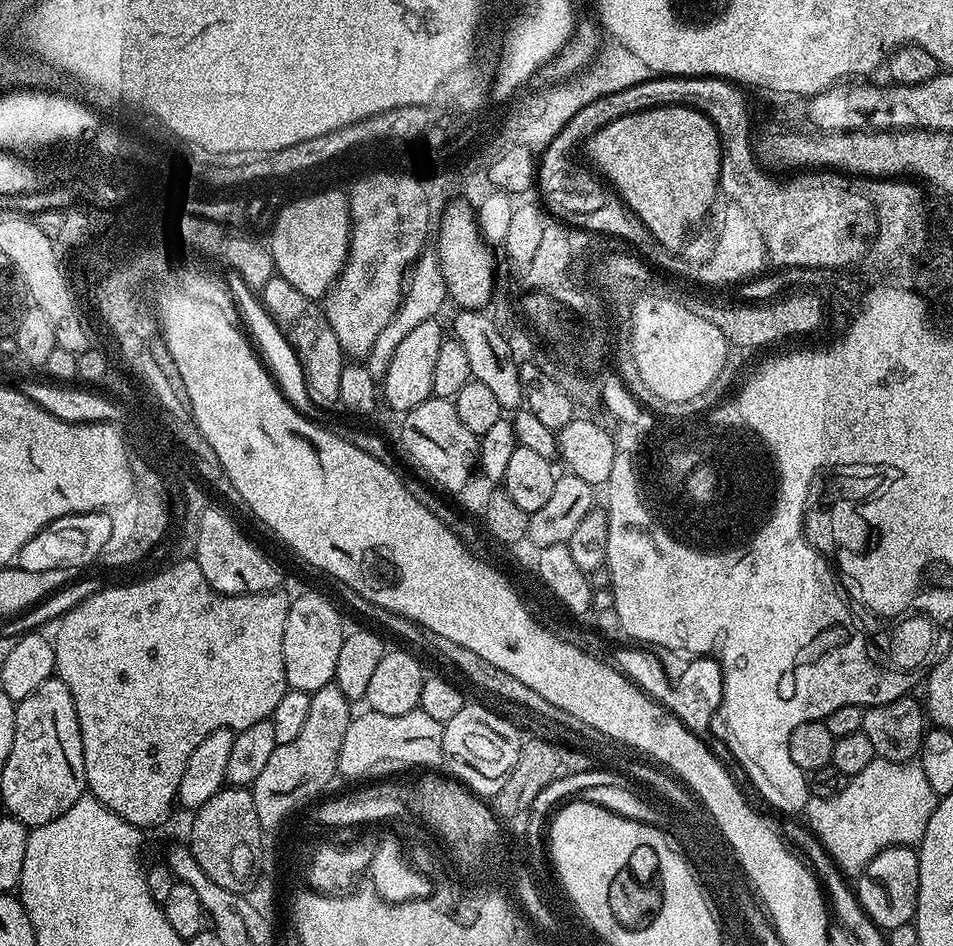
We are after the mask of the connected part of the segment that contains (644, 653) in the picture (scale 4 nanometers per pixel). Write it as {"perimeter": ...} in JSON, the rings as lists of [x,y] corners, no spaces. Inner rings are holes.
{"perimeter":[[[622,648],[615,652],[613,663],[632,683],[643,689],[645,695],[665,707],[677,720],[696,735],[703,735],[714,710],[723,705],[724,672],[715,657],[693,657],[680,676],[680,688],[674,686],[663,664],[646,648]]]}

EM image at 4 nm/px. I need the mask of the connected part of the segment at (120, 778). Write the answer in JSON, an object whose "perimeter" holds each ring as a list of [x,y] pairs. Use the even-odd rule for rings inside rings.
{"perimeter":[[[188,558],[181,564],[172,564],[165,572],[160,572],[157,576],[152,576],[149,580],[140,580],[137,584],[124,584],[121,588],[101,587],[90,598],[86,598],[86,602],[82,602],[78,606],[74,606],[74,610],[70,610],[66,615],[60,617],[61,625],[58,629],[58,636],[55,640],[56,645],[56,671],[55,675],[62,681],[66,682],[66,686],[70,690],[70,694],[74,698],[74,706],[78,714],[78,726],[82,734],[82,754],[84,755],[84,783],[87,791],[95,796],[98,802],[106,805],[114,814],[118,814],[126,822],[130,822],[134,827],[147,830],[155,824],[160,824],[172,812],[172,803],[177,803],[180,794],[180,783],[182,782],[182,774],[186,774],[186,762],[190,758],[190,754],[194,754],[194,750],[198,750],[198,742],[202,742],[202,738],[206,738],[210,734],[214,734],[214,730],[222,730],[223,728],[231,728],[239,730],[254,726],[254,722],[262,722],[269,719],[274,710],[274,706],[278,706],[278,702],[282,702],[282,694],[287,692],[289,687],[286,682],[286,670],[282,662],[282,634],[286,634],[286,614],[288,613],[288,605],[290,596],[284,593],[284,590],[275,592],[259,592],[258,594],[246,594],[245,596],[227,596],[221,592],[216,592],[206,582],[206,574],[202,574],[202,570],[197,566],[195,559]]]}

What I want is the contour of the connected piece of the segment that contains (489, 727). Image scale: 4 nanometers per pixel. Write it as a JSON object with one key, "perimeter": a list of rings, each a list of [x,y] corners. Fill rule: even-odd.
{"perimeter":[[[472,702],[465,703],[464,708],[458,710],[454,718],[443,721],[443,725],[442,750],[447,771],[481,797],[495,797],[506,778],[510,778],[514,762],[518,762],[522,743],[519,730],[506,717]]]}

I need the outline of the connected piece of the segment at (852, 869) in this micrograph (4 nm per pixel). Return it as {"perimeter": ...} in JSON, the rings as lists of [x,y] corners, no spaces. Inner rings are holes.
{"perimeter":[[[877,758],[866,766],[866,770],[862,770],[862,774],[851,777],[848,785],[838,794],[830,798],[812,796],[806,809],[806,824],[819,847],[827,852],[829,860],[845,877],[856,878],[882,850],[919,845],[926,834],[926,822],[930,822],[930,814],[934,814],[937,803],[937,794],[930,790],[930,782],[926,782],[926,774],[922,774],[919,763],[899,764]]]}

